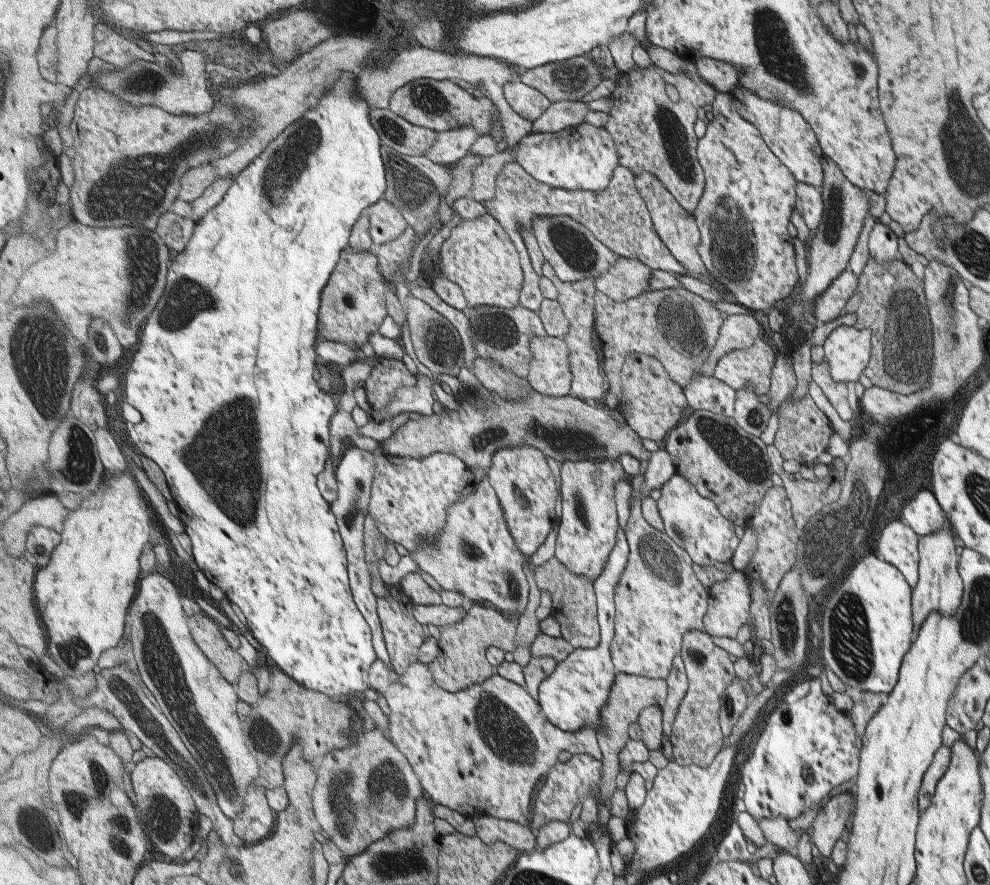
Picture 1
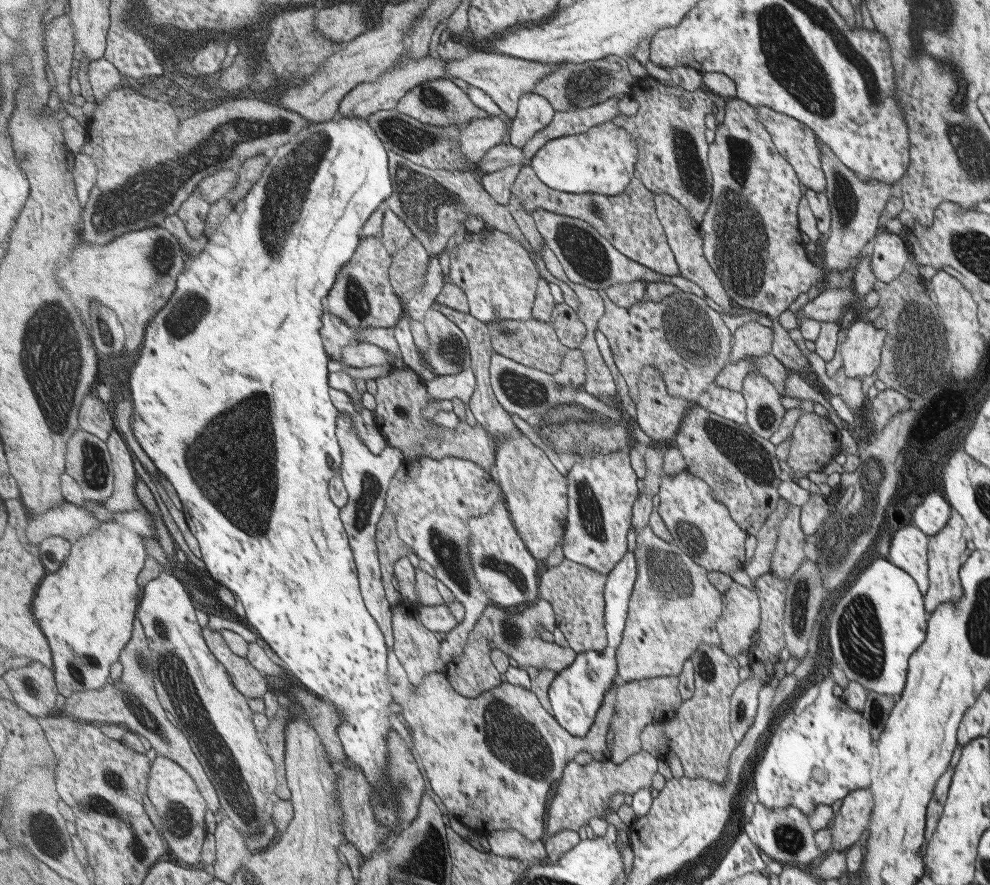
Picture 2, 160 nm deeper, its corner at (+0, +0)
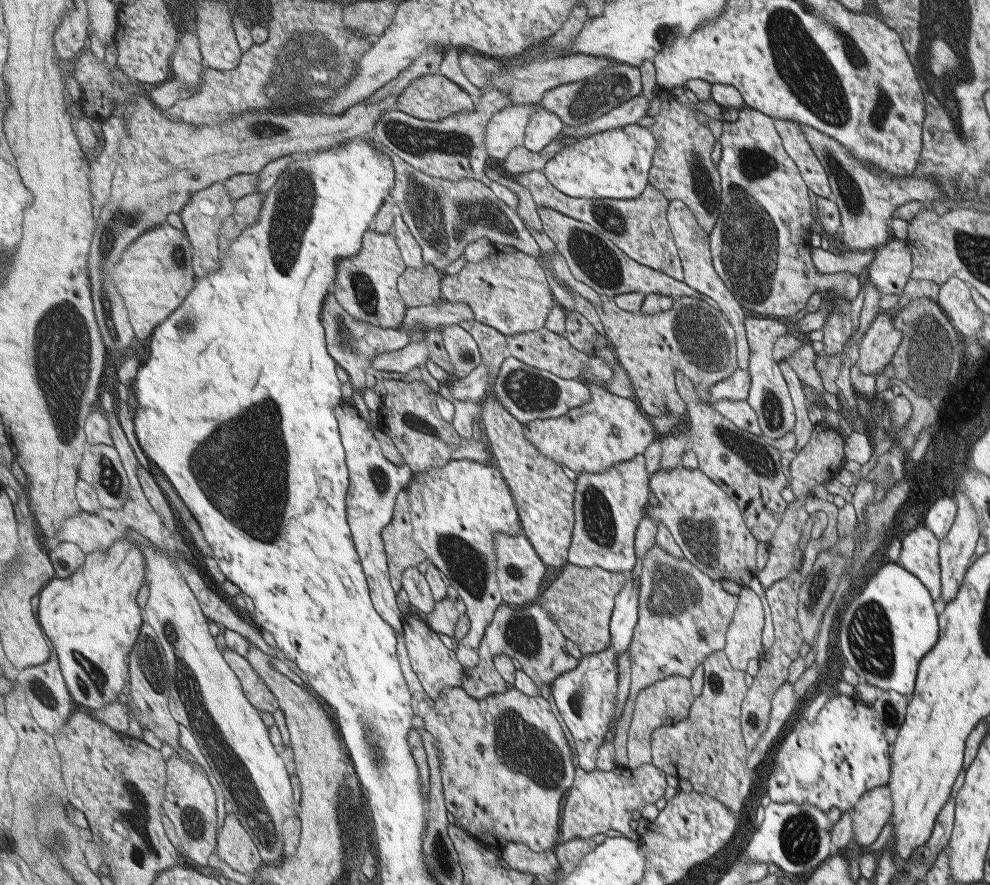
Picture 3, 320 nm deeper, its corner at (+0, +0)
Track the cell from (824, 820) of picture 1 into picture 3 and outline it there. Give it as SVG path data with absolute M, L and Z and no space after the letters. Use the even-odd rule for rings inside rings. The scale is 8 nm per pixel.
M875 787L864 792L850 812L852 814L853 840L862 846L875 842L881 829L889 821L893 810L890 790Z

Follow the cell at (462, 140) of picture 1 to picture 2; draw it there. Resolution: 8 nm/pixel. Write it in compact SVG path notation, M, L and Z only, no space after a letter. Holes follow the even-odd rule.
M483 115L464 126L459 144L462 145L464 157L477 165L487 152L501 145L503 138L509 135L503 118Z

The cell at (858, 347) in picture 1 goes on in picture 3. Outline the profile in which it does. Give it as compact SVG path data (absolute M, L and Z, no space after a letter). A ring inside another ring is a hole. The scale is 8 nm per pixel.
M881 311L863 332L858 344L858 356L855 365L861 374L878 376L898 349L903 333L894 327L892 316Z

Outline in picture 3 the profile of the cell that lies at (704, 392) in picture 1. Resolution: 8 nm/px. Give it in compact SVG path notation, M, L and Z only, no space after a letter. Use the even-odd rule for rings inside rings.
M710 397L706 402L737 428L757 436L761 435L755 411L746 400L714 400Z

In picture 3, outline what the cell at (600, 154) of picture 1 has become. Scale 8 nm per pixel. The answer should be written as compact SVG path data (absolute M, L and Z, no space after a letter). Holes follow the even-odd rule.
M629 124L577 140L552 158L543 172L561 192L579 199L632 200L648 184L648 170L655 150L655 138L646 128Z

